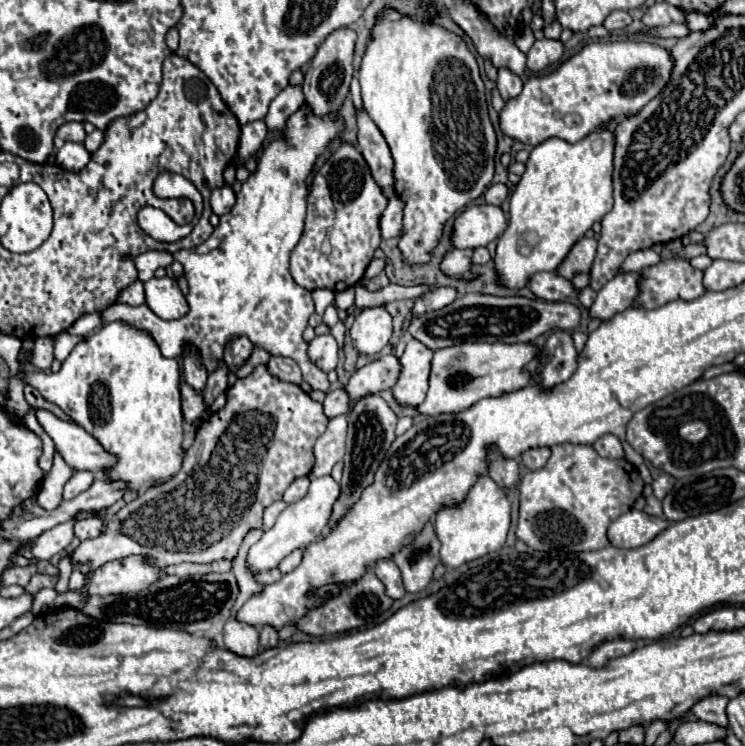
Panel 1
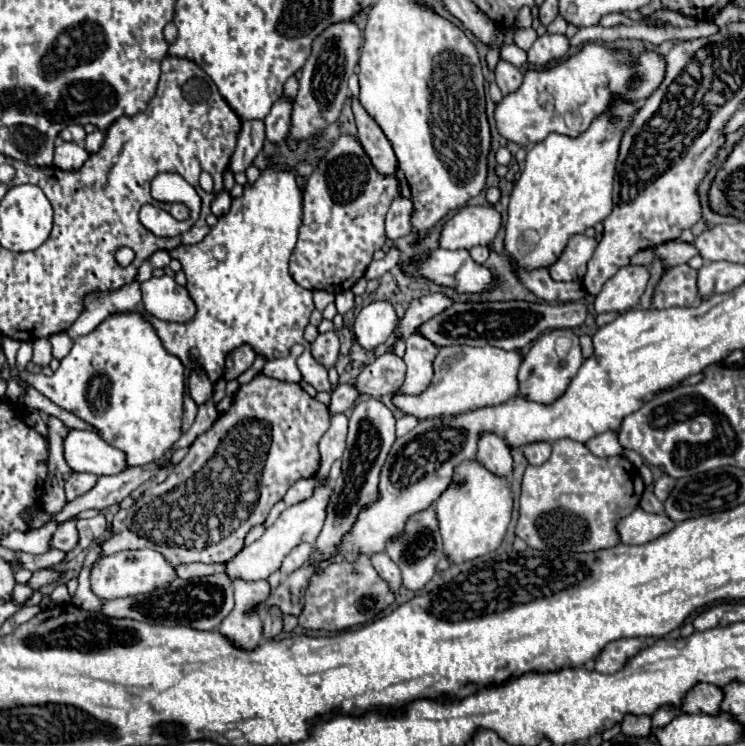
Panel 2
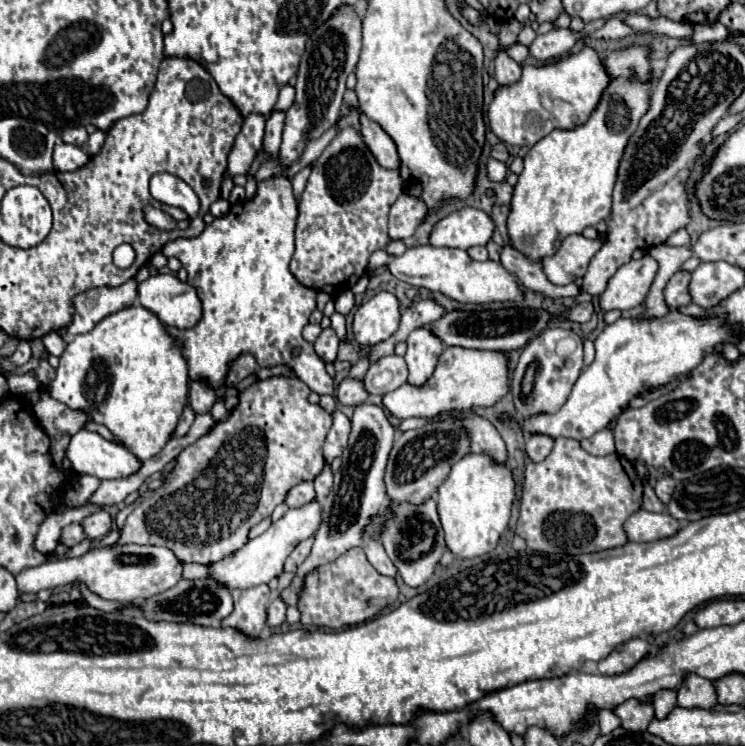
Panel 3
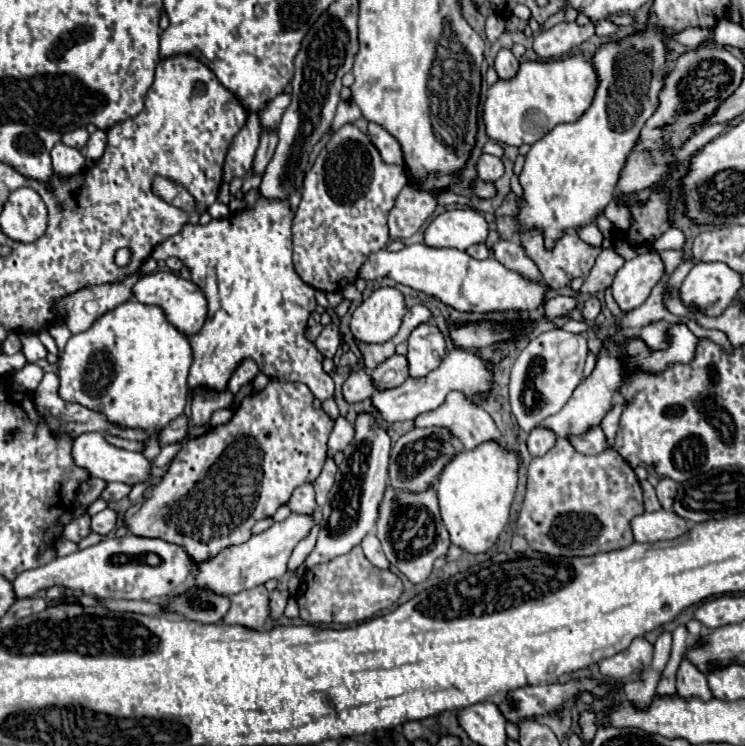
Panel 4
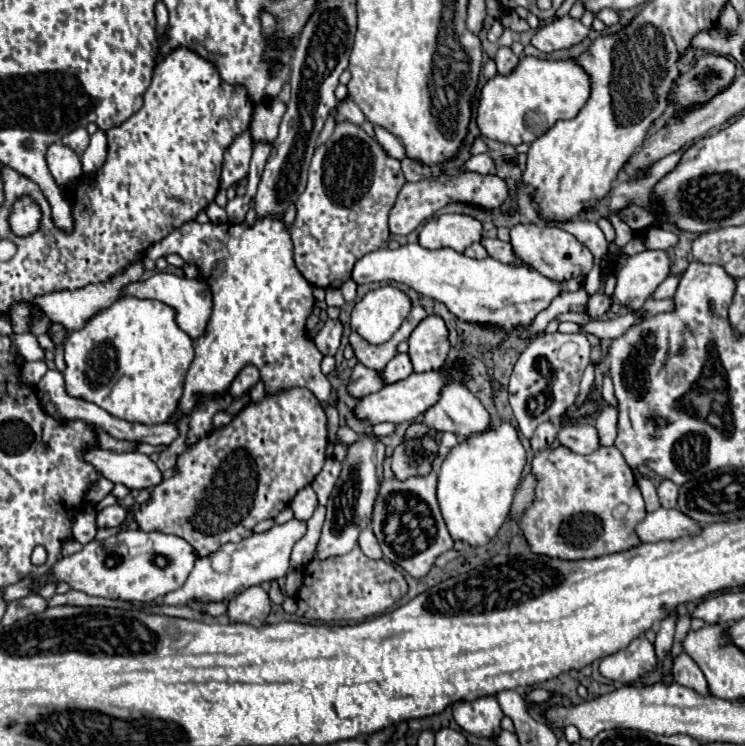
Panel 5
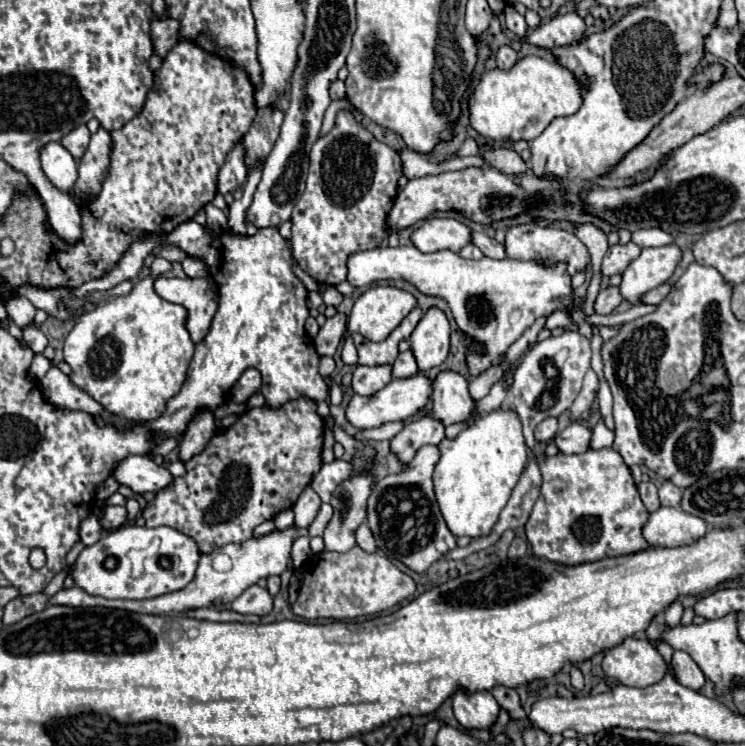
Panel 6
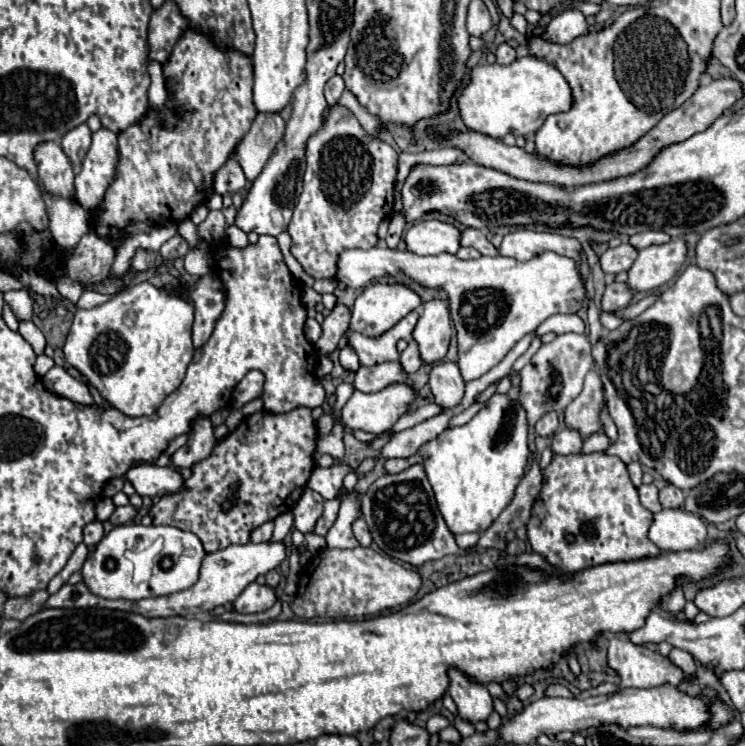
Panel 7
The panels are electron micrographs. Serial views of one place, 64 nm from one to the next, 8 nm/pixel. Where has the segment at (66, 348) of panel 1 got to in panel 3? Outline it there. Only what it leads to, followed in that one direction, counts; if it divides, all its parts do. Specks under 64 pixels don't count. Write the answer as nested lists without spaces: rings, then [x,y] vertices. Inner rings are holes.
[[[48,332],[48,334],[42,338],[42,344],[46,346],[48,354],[60,356],[60,354],[64,352],[64,344],[66,344],[66,342],[64,342],[56,332]]]

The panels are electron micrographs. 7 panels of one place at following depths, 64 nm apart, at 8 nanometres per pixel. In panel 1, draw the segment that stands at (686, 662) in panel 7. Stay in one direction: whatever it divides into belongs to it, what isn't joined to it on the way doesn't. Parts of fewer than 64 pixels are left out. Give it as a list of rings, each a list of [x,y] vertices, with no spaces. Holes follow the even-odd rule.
[[[708,694],[706,698],[698,700],[694,706],[692,706],[692,714],[700,720],[712,720],[714,724],[728,724],[728,718],[726,718],[726,708],[728,704],[728,698],[726,696],[720,696],[720,694]]]

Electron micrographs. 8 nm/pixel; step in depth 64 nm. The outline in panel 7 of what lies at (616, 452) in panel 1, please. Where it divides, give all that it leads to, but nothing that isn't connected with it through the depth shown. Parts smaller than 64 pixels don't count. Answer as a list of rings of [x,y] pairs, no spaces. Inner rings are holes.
[[[564,428],[560,432],[554,432],[550,450],[554,456],[568,456],[578,454],[582,448],[582,436],[578,432],[572,432],[570,428]]]

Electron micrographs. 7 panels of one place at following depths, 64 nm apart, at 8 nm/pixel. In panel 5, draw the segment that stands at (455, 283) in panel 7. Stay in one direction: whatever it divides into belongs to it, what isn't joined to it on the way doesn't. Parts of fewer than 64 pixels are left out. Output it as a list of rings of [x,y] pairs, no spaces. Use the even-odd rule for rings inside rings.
[[[406,244],[396,250],[384,246],[364,254],[352,268],[352,280],[356,284],[382,280],[408,284],[422,296],[444,302],[458,320],[496,326],[508,334],[528,326],[538,312],[546,310],[550,302],[562,294],[564,288],[564,282],[546,278],[526,264],[502,264],[490,256],[474,260],[460,252],[452,252],[452,248],[426,250],[420,248],[420,244]]]

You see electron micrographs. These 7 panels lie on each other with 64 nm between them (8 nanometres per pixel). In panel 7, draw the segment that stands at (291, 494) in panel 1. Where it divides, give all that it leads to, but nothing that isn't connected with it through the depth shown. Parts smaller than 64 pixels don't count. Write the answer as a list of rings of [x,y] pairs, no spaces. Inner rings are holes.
[[[306,488],[304,494],[300,496],[300,500],[296,502],[294,510],[292,510],[294,526],[302,534],[312,534],[316,520],[322,516],[322,512],[324,512],[324,498],[318,492]]]

